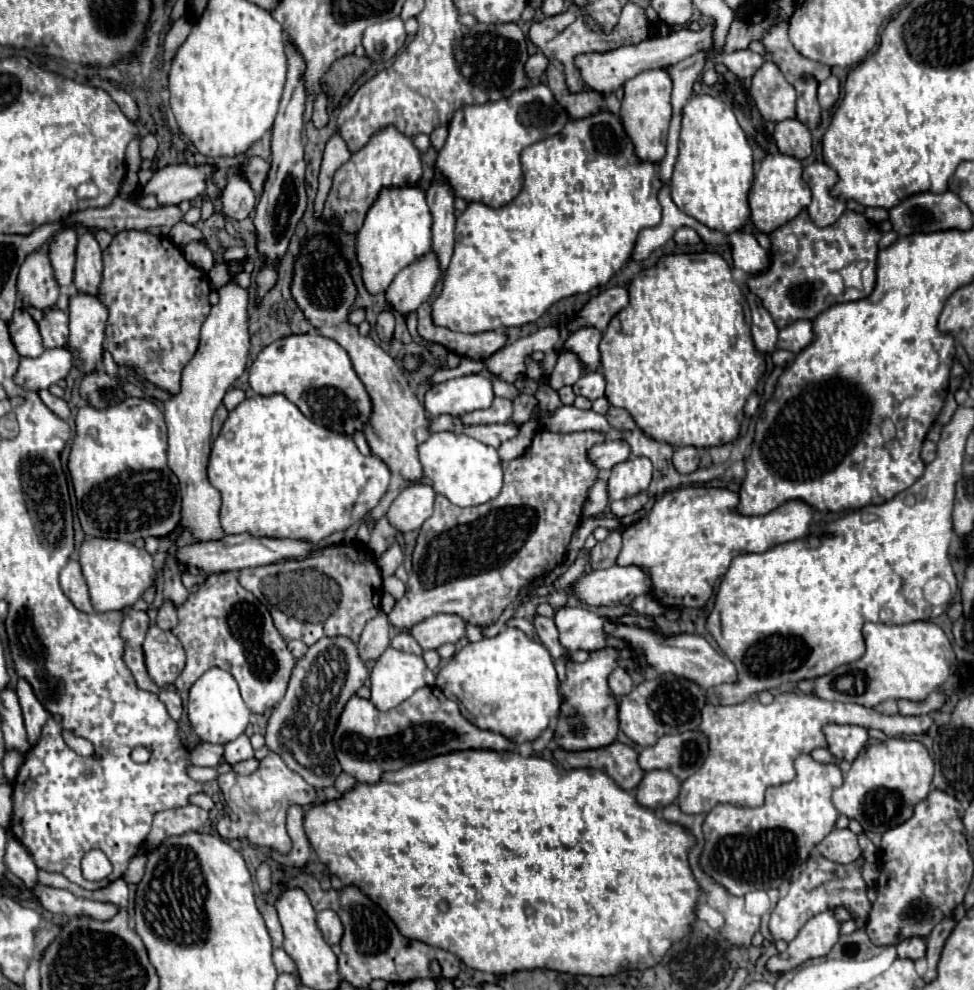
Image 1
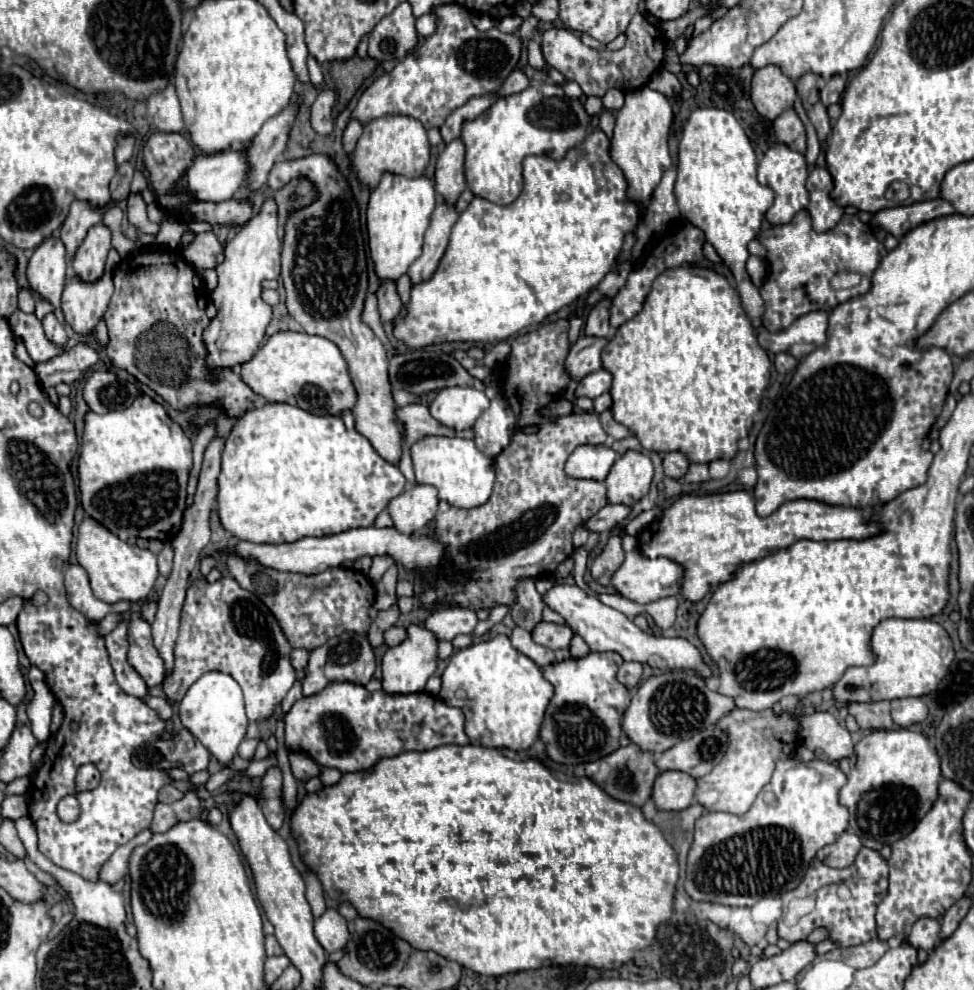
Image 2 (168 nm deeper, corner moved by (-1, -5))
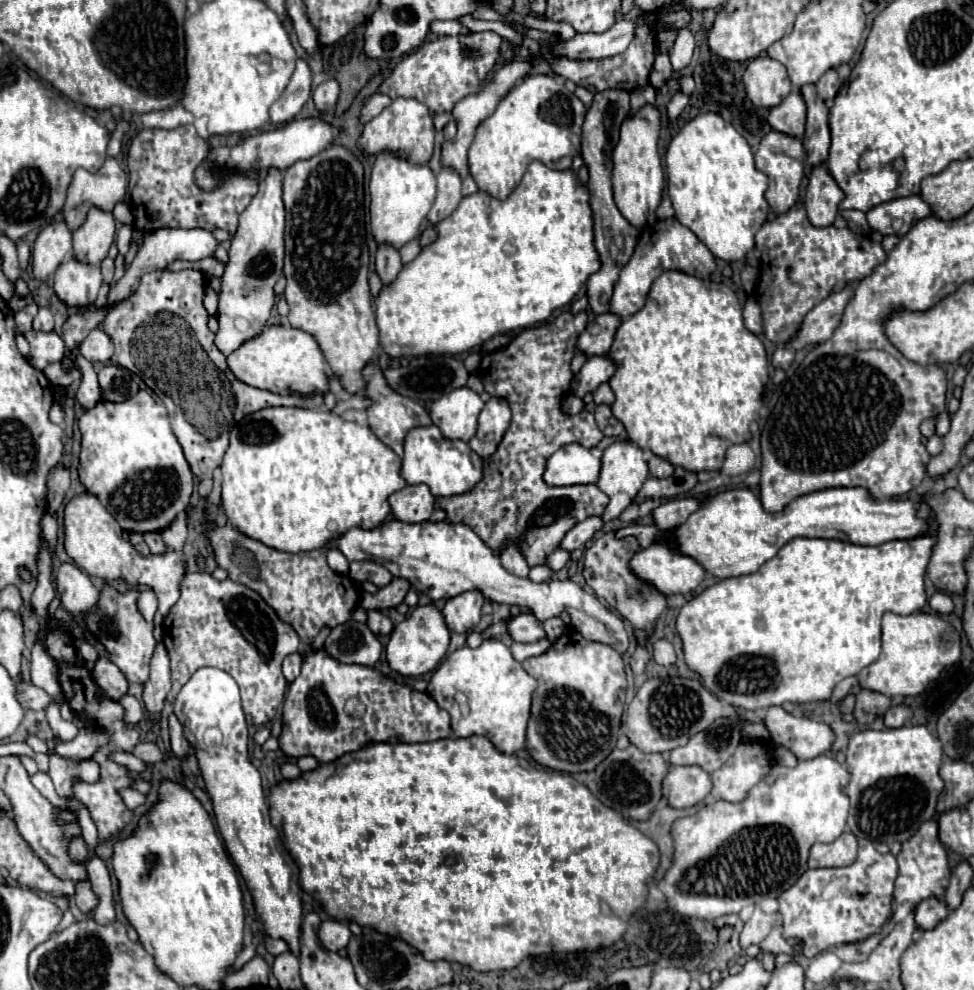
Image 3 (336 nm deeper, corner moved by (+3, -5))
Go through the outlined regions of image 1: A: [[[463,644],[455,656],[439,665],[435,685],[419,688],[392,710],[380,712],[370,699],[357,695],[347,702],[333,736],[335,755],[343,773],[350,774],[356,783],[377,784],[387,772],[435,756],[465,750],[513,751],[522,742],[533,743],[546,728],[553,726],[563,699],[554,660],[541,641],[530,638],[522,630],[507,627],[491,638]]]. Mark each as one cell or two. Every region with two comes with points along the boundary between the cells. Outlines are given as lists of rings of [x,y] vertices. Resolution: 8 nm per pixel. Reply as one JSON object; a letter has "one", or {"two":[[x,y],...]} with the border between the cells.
{"A":{"two":[[435,685],[457,703],[467,719],[482,729],[505,735],[516,745]]}}

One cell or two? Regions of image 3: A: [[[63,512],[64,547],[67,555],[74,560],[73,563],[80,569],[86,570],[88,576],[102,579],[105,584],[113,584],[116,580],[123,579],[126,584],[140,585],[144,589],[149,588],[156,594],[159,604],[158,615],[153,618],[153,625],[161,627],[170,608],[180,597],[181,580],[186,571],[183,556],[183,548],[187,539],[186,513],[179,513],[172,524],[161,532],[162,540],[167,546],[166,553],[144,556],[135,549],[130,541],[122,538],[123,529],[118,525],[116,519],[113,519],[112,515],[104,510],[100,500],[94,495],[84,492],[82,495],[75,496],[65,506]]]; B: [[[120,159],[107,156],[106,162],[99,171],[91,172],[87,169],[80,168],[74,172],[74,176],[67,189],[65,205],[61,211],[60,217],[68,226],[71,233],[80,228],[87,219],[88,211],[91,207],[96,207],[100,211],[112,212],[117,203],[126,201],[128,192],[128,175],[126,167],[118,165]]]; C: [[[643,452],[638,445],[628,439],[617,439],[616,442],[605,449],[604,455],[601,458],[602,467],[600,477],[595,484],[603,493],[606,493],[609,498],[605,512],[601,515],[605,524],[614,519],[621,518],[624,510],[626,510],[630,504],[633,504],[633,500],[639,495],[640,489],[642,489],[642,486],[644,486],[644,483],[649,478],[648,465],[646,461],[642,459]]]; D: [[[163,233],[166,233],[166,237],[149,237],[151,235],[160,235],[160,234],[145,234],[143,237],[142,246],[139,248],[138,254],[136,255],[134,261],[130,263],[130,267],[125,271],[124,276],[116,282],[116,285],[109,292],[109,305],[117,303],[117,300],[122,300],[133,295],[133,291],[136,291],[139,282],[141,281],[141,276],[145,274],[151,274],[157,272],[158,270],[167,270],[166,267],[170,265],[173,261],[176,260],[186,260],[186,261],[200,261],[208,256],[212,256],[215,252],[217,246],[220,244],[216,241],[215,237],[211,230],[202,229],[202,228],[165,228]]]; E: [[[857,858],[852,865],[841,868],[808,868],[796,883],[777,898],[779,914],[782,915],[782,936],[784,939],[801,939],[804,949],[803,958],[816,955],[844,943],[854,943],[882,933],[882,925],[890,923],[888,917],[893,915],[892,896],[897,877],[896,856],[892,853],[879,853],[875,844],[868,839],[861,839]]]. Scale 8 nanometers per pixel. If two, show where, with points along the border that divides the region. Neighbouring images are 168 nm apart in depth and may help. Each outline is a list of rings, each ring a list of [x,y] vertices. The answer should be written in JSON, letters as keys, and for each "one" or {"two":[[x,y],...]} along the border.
{"A":"one","B":"one","C":"one","D":"one","E":"one"}

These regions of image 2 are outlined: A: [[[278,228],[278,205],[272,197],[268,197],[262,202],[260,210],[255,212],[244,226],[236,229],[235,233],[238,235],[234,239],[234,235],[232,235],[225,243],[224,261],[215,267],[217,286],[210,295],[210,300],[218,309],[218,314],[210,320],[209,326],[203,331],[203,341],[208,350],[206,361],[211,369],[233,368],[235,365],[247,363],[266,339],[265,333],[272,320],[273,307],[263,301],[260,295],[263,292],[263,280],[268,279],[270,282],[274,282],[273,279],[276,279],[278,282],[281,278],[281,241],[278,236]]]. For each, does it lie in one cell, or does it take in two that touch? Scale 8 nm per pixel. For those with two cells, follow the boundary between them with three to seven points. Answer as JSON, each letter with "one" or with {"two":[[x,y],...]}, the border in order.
{"A":"one"}

